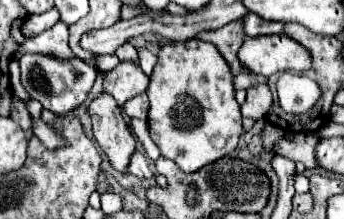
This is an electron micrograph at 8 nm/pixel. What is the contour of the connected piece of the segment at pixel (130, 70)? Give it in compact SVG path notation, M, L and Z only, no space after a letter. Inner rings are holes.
M120 62L114 70L106 72L102 90L116 100L118 108L122 108L122 104L126 100L146 92L148 82L150 82L150 78L142 72L140 66L136 66L132 62Z

